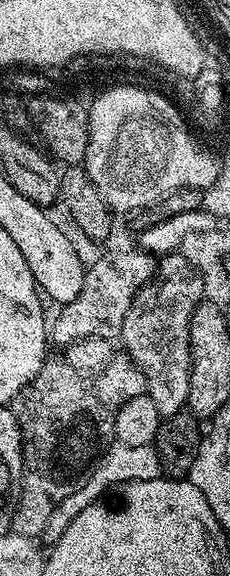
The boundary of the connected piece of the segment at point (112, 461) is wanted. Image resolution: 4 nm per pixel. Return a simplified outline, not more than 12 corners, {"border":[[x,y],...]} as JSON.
{"border":[[117,442],[68,494],[41,539],[52,546],[84,506],[118,485],[157,480],[153,444]]}

